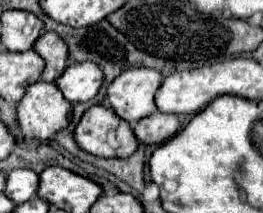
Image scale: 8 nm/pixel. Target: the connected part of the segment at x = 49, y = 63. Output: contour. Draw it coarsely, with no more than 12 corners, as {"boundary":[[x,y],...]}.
{"boundary":[[54,31],[32,47],[44,59],[42,81],[56,81],[68,65],[68,47]]}

